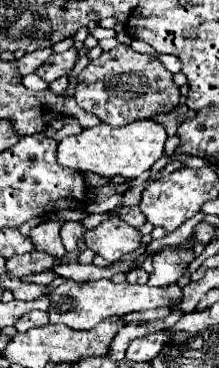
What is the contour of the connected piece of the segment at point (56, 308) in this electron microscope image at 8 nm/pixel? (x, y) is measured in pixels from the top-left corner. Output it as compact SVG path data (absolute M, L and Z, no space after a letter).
M96 280L96 282L64 282L52 294L50 306L50 322L66 324L74 330L92 330L102 320L110 316L124 316L128 312L142 312L160 306L176 306L182 300L182 288L178 284L172 286L148 286L148 284L114 284L110 280Z

